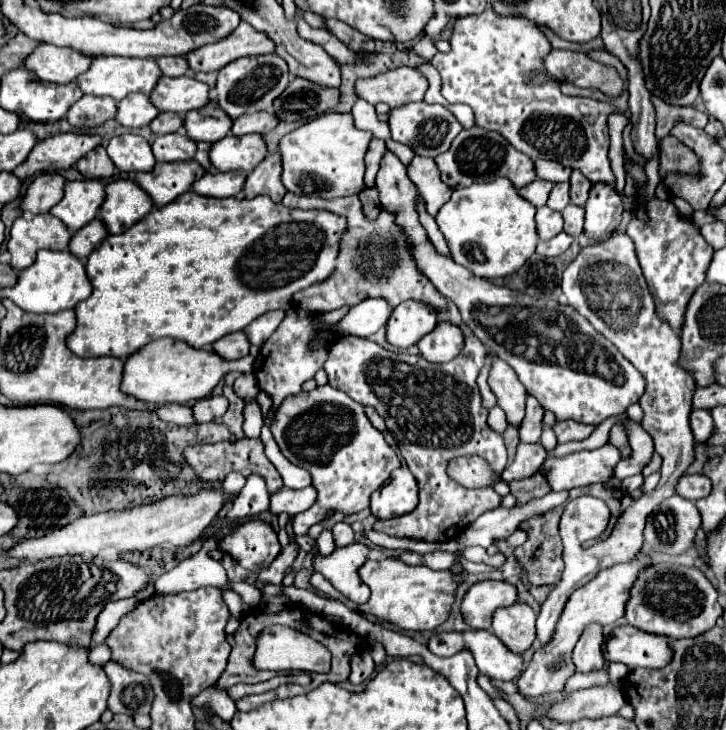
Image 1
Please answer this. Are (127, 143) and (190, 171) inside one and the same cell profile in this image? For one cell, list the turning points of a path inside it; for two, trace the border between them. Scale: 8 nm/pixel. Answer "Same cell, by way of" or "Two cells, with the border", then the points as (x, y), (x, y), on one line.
Two cells, with the border (132, 174), (147, 171), (150, 172), (150, 170), (154, 168), (154, 166), (156, 165), (157, 161)

